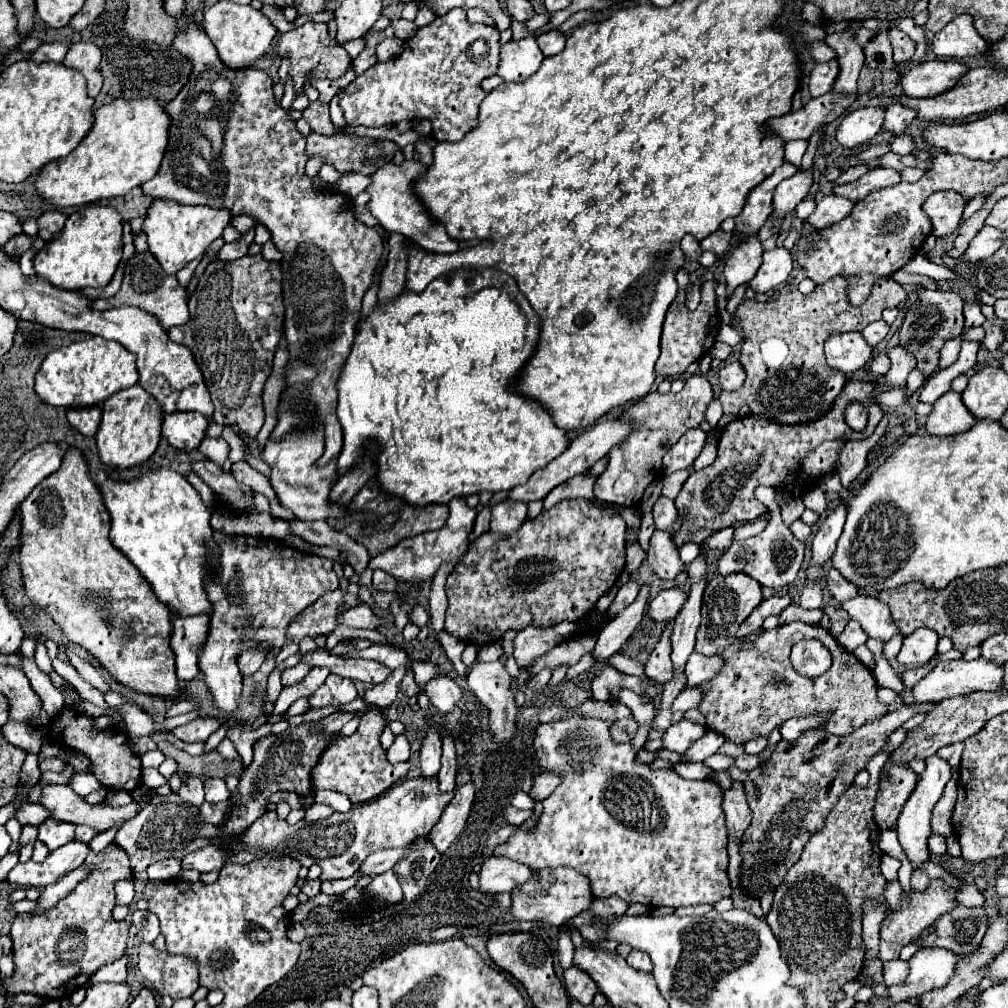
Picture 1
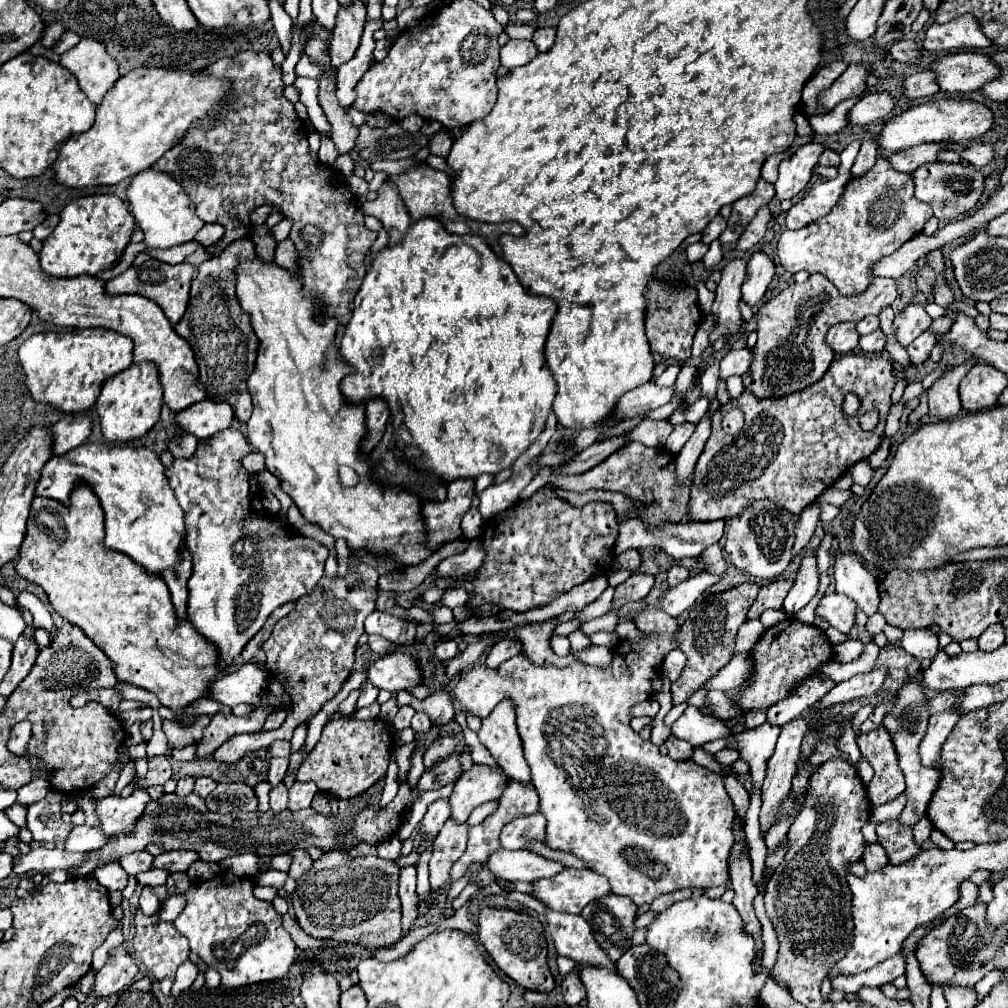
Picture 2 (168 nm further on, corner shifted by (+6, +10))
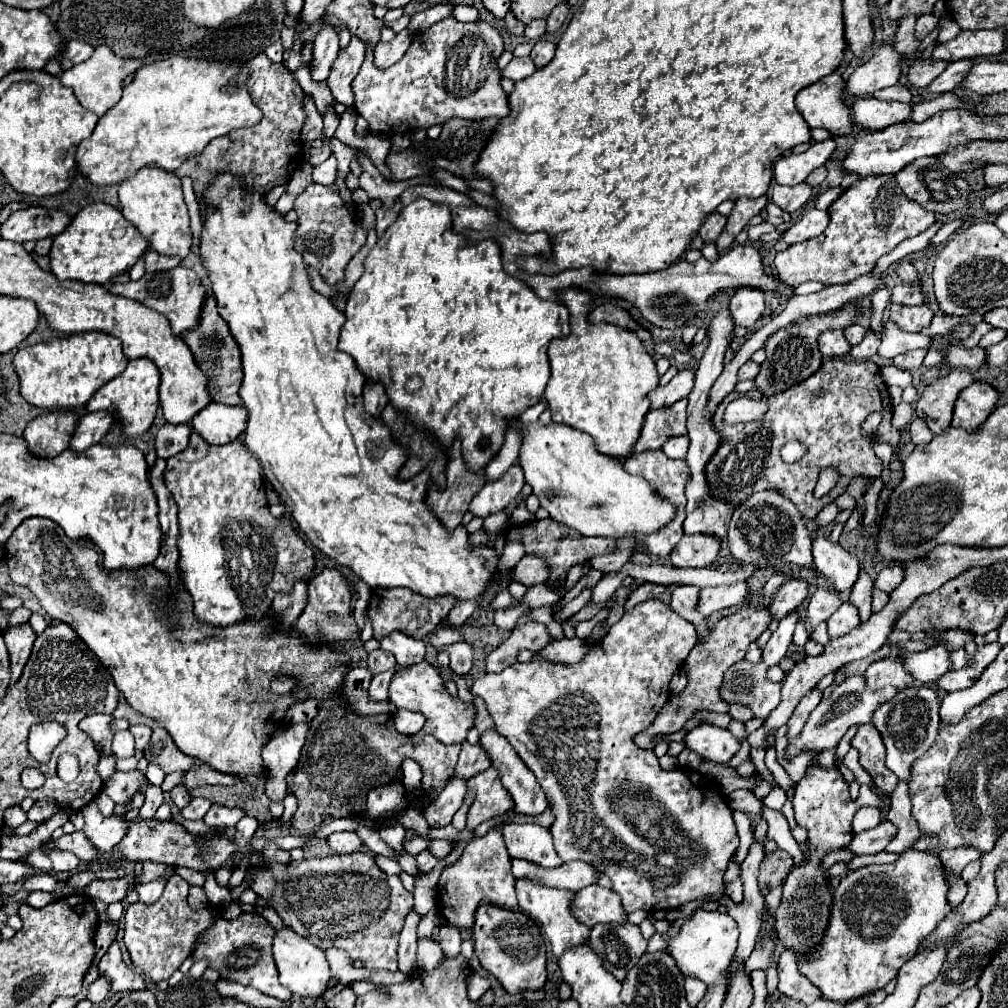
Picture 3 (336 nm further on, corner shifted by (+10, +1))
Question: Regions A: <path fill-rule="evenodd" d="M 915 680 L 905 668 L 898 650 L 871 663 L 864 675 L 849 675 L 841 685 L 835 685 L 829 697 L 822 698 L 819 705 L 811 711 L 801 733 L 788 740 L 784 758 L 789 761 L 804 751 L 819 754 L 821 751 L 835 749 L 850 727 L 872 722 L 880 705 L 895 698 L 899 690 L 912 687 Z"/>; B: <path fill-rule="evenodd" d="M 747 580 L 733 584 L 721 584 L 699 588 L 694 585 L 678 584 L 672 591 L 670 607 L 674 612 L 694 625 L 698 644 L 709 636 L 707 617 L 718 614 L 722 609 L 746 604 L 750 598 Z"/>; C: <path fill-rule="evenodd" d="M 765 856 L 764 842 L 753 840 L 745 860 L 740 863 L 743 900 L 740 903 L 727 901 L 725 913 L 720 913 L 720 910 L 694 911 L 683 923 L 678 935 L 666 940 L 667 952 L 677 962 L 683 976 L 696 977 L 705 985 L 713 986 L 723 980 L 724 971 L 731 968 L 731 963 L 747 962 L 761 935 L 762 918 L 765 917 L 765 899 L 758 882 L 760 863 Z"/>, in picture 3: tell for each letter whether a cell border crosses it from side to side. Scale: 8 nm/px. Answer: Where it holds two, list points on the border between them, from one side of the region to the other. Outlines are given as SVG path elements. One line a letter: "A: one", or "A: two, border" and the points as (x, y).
A: two, border (865, 675), (865, 682), (871, 688), (896, 685), (900, 689)
B: two, border (701, 588), (696, 609), (706, 617)
C: two, border (725, 912), (734, 920), (738, 928), (737, 946), (731, 958), (732, 962)

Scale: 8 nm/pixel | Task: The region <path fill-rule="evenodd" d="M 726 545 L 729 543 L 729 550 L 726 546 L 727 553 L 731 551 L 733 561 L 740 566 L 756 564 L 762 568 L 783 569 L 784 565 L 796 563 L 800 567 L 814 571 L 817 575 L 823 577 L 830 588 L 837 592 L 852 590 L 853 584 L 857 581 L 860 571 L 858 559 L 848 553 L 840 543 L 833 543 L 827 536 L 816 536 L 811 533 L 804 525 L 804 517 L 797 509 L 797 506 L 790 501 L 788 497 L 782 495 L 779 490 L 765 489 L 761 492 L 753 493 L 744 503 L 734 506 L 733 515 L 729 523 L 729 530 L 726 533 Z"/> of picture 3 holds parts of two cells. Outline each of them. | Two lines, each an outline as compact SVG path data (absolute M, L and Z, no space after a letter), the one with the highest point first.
M765 489L761 492L753 493L752 497L748 497L744 503L734 506L733 515L729 523L729 530L726 533L726 545L729 543L729 550L726 546L727 553L731 551L733 561L740 566L748 564L756 564L762 568L783 569L784 565L796 563L800 567L809 569L816 573L816 565L811 552L813 533L811 533L804 525L804 517L797 509L797 506L790 501L788 497L782 495L779 490Z
M813 535L811 552L814 565L816 565L817 575L823 577L830 588L835 589L837 592L852 590L853 584L857 581L860 571L860 565L855 556L848 553L839 542L833 543L828 536Z

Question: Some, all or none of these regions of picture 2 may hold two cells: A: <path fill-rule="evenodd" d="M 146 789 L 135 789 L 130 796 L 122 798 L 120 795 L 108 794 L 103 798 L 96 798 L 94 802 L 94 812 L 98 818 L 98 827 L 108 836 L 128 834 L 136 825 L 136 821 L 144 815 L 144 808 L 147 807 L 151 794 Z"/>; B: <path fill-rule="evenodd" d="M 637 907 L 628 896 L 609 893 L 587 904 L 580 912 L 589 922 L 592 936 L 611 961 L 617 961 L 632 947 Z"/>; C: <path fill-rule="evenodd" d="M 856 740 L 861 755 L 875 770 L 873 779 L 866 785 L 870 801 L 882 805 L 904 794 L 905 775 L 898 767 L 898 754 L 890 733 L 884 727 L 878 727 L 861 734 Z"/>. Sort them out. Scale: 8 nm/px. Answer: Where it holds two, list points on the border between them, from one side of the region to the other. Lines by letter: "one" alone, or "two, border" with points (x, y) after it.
A: one
B: one
C: one

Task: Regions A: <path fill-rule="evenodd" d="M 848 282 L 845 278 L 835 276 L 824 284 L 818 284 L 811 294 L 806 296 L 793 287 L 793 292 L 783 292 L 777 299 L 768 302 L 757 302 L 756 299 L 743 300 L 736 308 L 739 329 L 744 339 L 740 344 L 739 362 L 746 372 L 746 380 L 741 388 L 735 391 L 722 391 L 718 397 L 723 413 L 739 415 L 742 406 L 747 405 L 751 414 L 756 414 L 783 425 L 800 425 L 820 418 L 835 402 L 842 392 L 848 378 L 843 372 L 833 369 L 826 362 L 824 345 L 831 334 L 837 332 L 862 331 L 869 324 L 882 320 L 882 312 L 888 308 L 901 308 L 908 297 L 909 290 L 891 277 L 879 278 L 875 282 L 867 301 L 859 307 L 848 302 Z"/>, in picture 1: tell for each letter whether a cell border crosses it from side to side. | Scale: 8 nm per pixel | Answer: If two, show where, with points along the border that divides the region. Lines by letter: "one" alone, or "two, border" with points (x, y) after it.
A: one

